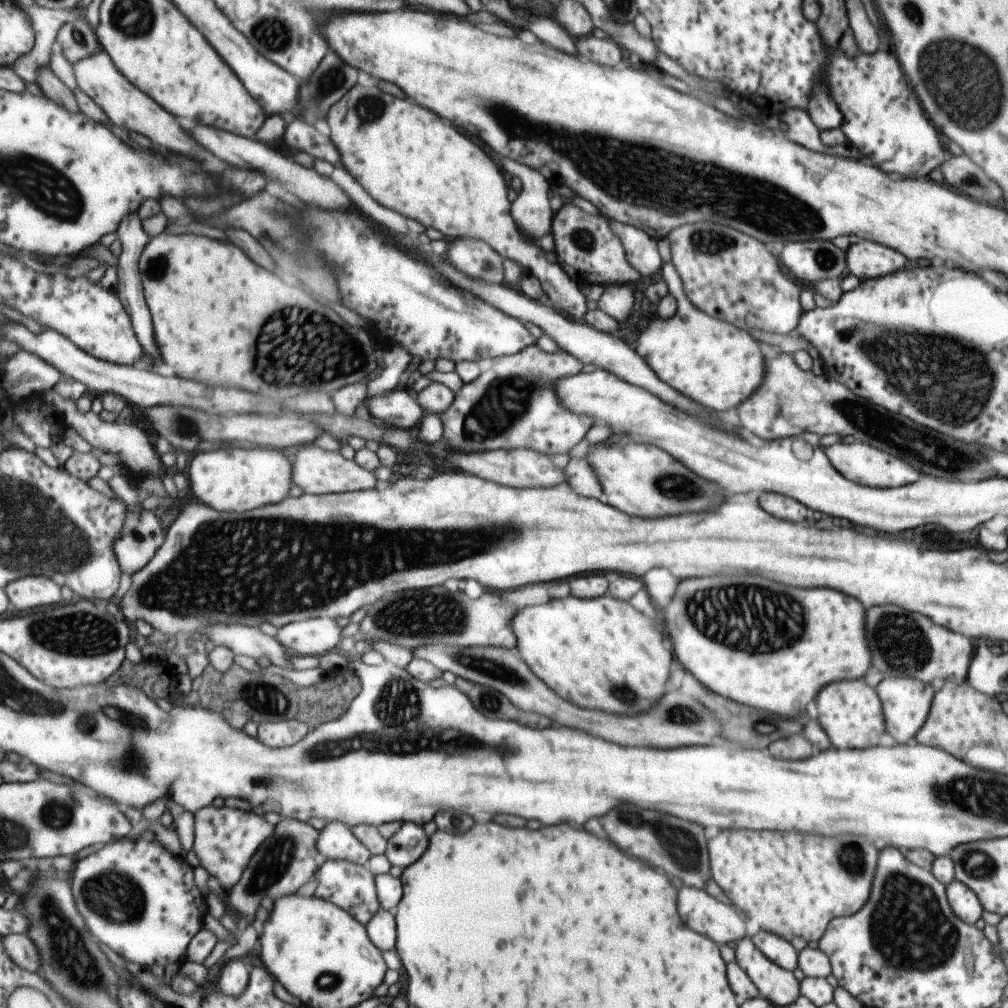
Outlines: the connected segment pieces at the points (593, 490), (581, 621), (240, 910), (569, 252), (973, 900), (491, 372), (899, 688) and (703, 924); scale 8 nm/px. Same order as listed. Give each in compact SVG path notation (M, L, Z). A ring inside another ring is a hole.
M571 458L562 469L562 472L564 480L567 480L567 486L573 492L590 498L599 498L601 496L601 488L599 488L601 485L595 479L591 468L584 458Z
M575 596L549 600L545 604L525 606L523 610L517 610L508 626L517 638L515 650L519 652L519 658L529 666L529 670L561 698L573 700L575 706L605 710L613 714L637 714L641 710L647 710L651 702L655 702L663 694L663 684L669 678L669 668L653 666L665 664L667 658L671 664L671 654L663 644L663 636L655 632L653 624L647 626L643 616L623 600L609 596L595 600L579 600Z
M283 818L275 826L275 833L257 850L252 863L244 871L244 876L238 884L231 888L229 904L231 913L241 915L252 924L259 916L259 908L263 908L265 902L274 906L277 900L287 894L295 895L295 892L309 880L313 880L318 872L321 858L317 849L317 840L320 832L304 821L291 818Z
M573 204L561 206L551 220L557 262L577 284L628 285L639 280L639 274L629 266L619 238L609 230L607 217L591 216L577 210Z
M953 880L945 886L947 891L948 905L951 910L966 924L974 924L983 914L983 908L975 894L961 882Z
M535 344L525 347L515 355L506 355L494 362L485 372L469 384L463 384L462 388L452 396L452 402L447 410L441 414L443 424L443 438L451 438L451 446L457 446L461 450L491 451L495 448L521 448L530 449L543 455L568 454L573 446L577 446L584 440L585 434L593 426L592 419L584 415L577 415L568 412L553 397L555 396L551 383L554 380L561 380L563 377L573 377L581 372L584 364L576 361L576 358L557 348L551 354L546 354Z
M885 676L875 686L875 690L883 709L885 732L896 743L907 743L907 740L920 730L928 716L933 696L935 696L932 687L929 683L908 677Z
M683 885L678 892L677 908L681 908L681 920L685 920L685 924L689 924L693 932L703 934L711 941L716 941L717 944L727 944L727 942L737 942L743 939L745 924L743 924L743 918L737 914L735 906L716 900L703 889Z

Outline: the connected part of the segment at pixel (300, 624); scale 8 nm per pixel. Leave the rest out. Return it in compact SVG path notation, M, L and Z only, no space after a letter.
M324 617L296 621L277 628L276 640L297 656L322 657L324 654L339 651L341 626L335 619Z

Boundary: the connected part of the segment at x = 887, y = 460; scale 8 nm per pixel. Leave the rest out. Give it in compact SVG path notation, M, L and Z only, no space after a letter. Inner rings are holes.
M855 441L853 444L835 444L822 448L833 469L843 475L854 484L864 485L865 487L875 487L879 489L901 487L918 480L921 476L919 470L913 469L907 462L893 457L890 453L885 453L880 449L874 448L866 443Z

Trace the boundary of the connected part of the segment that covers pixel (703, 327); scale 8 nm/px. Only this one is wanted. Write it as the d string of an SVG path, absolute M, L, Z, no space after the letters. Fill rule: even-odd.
M671 263L663 264L662 278L668 292L676 300L676 310L669 318L651 320L639 330L635 349L646 366L651 366L657 378L685 399L724 411L745 401L765 376L764 349L745 332L737 330L728 321L709 316L691 304L682 290L682 282Z

